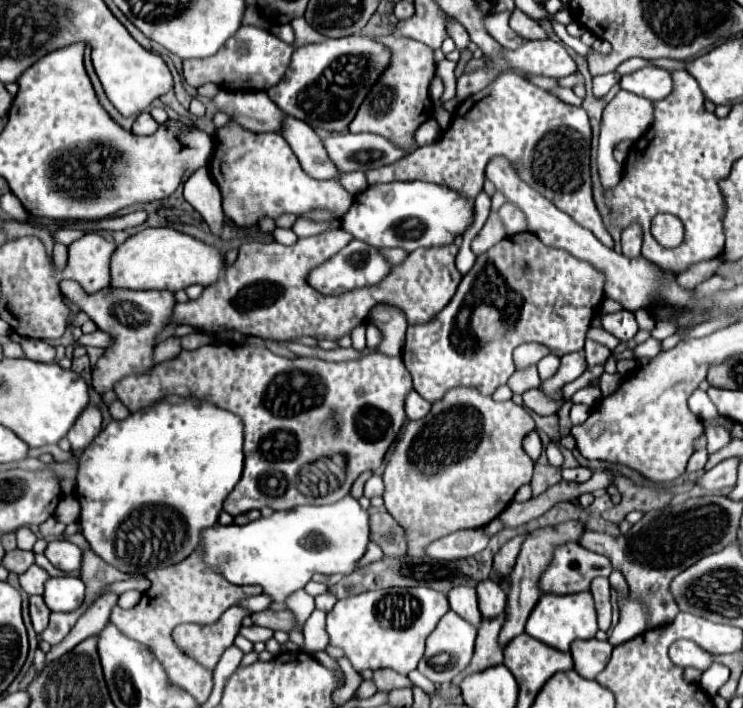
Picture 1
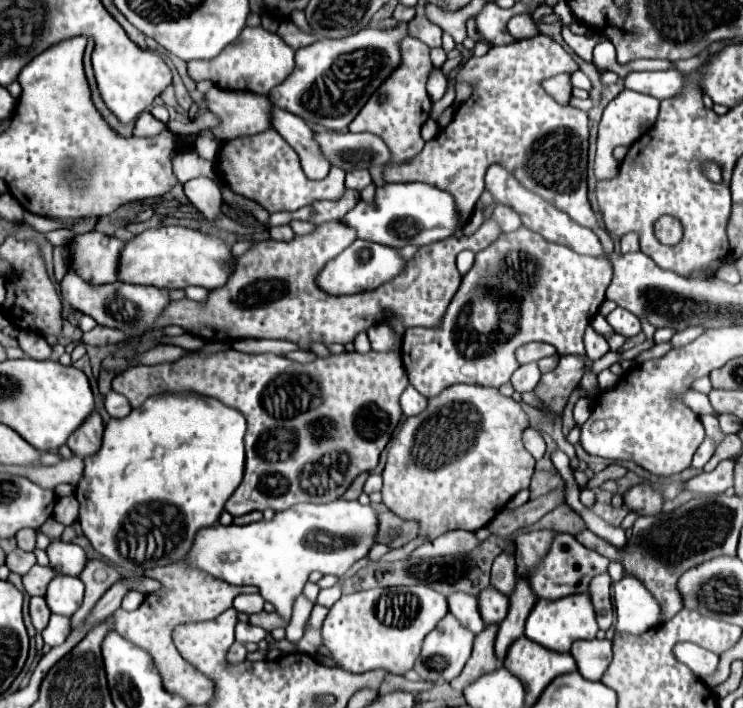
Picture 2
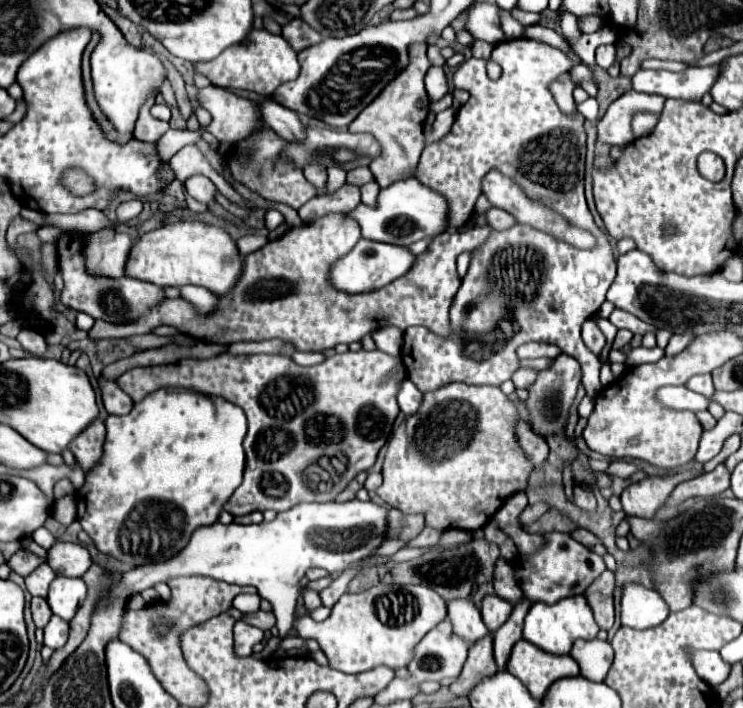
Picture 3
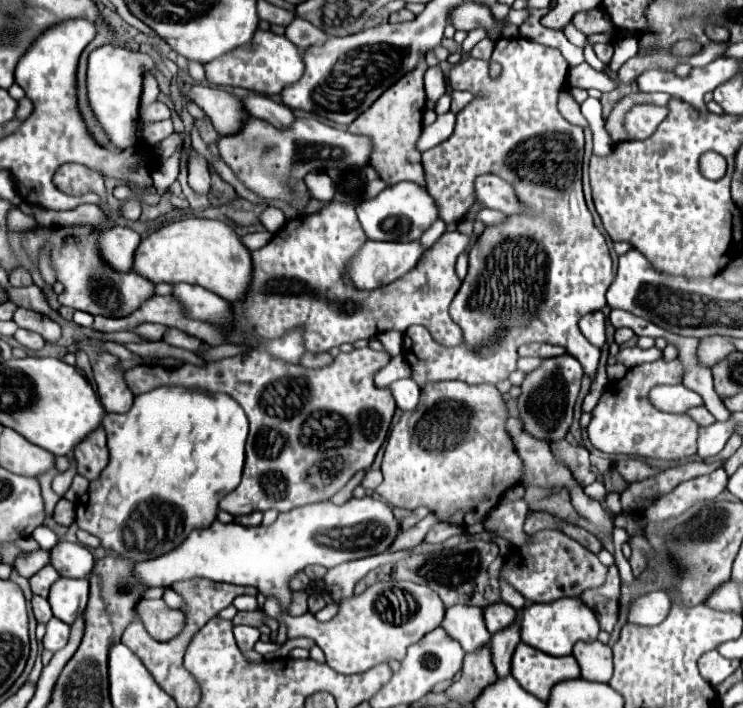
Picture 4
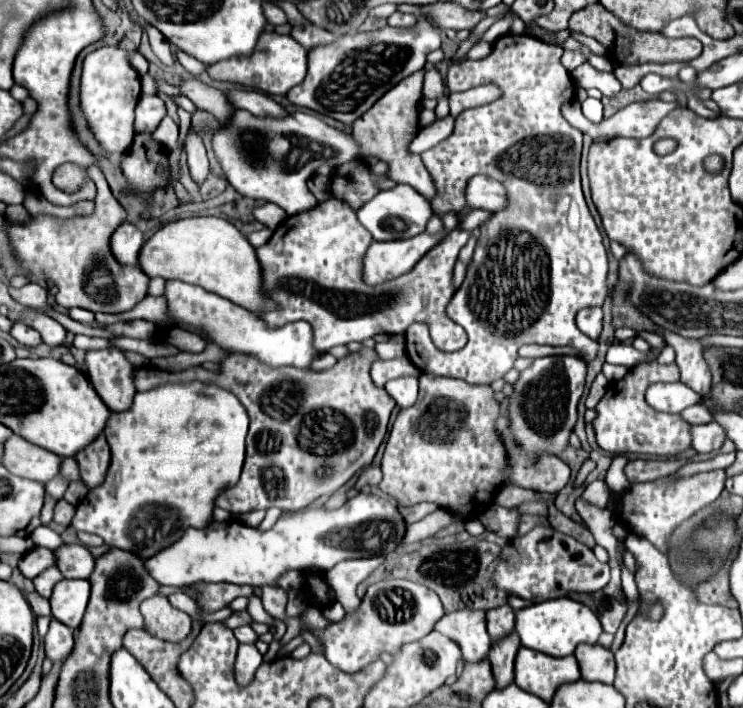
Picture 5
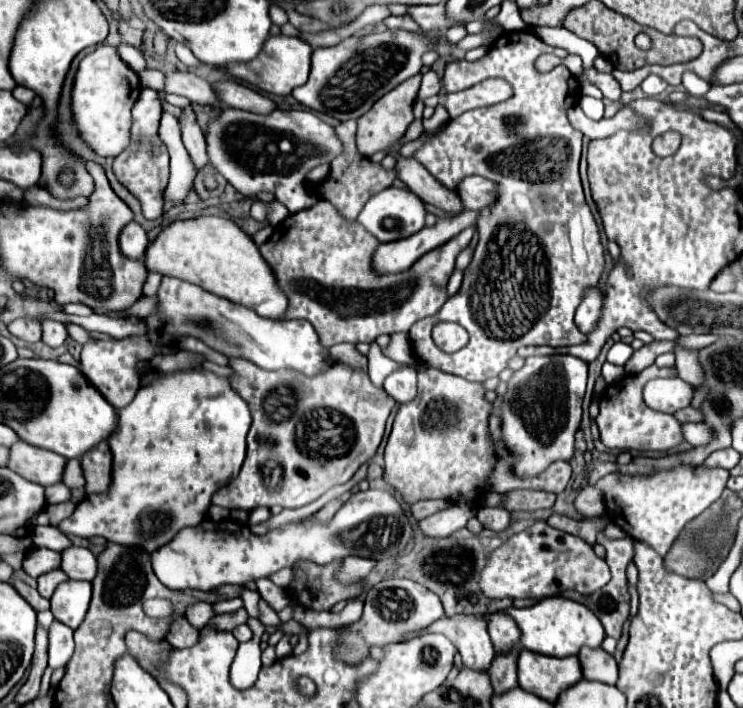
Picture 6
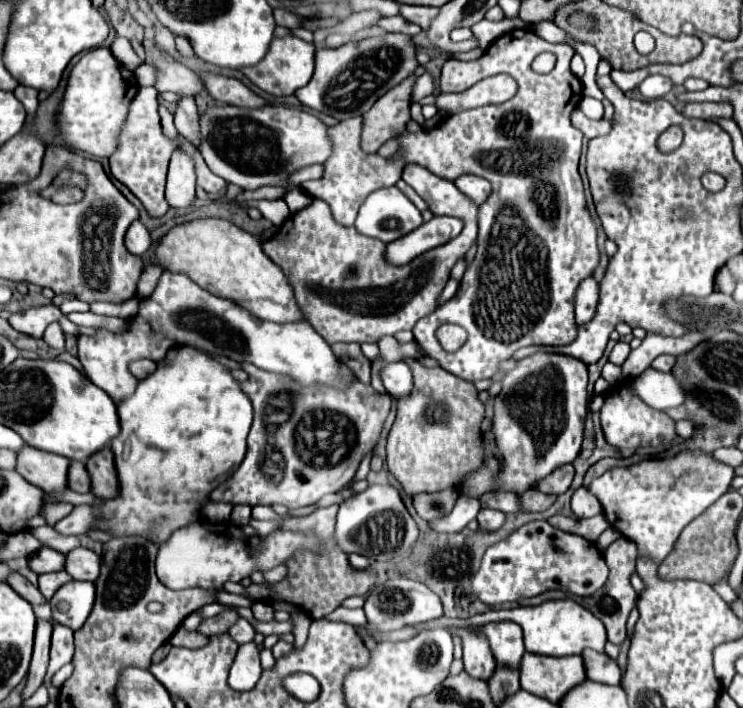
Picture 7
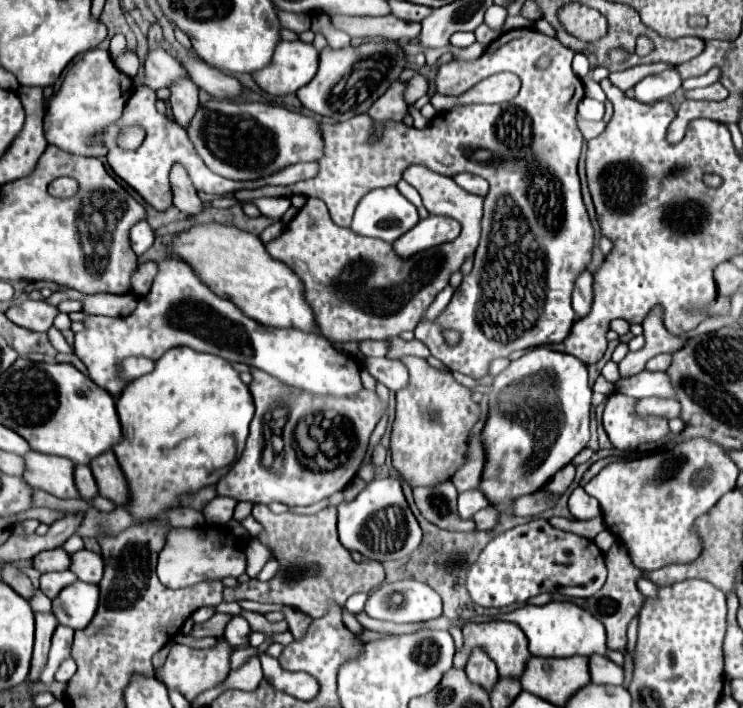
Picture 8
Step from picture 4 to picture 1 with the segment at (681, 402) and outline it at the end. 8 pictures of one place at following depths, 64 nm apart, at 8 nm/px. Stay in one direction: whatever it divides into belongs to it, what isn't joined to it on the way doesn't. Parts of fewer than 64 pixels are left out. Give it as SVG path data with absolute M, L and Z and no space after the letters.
M694 390L692 396L688 398L688 408L702 420L708 420L708 418L716 418L718 412L716 412L716 406L712 404L712 400L708 398L706 392L702 390Z

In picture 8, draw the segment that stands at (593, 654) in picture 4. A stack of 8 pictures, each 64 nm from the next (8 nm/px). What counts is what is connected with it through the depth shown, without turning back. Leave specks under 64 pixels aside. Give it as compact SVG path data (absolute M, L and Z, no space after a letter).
M594 654L594 658L590 658L590 676L594 684L624 684L624 670L600 654Z

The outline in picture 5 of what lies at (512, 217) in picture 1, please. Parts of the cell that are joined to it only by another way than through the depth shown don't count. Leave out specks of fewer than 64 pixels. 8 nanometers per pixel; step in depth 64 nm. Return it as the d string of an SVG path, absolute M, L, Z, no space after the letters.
M470 210L466 216L460 218L460 222L456 224L456 230L474 230L476 226L480 226L482 222L486 222L490 218L490 212L486 210Z

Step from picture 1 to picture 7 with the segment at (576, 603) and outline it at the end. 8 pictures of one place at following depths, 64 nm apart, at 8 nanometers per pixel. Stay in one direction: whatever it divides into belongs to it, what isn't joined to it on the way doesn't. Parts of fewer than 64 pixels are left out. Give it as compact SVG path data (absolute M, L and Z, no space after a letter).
M566 598L566 600L548 600L542 602L538 606L518 606L512 610L490 610L486 614L478 614L472 618L458 618L458 620L450 620L446 616L432 620L428 624L420 624L418 628L470 628L470 626L484 626L488 622L500 622L500 620L510 620L522 626L524 630L524 644L526 650L532 654L544 654L544 656L572 656L572 654L582 654L586 648L592 648L596 652L604 652L606 646L606 628L602 626L602 622L590 614L590 610L582 608L580 604L576 604L574 600Z

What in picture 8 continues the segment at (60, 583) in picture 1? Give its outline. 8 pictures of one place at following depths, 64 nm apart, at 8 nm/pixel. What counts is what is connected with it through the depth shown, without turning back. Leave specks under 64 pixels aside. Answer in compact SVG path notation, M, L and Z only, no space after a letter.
M74 582L52 600L52 612L60 624L66 624L74 630L84 630L98 610L100 590L96 584Z

